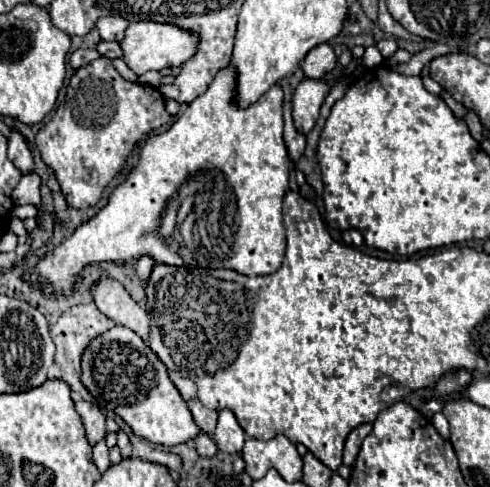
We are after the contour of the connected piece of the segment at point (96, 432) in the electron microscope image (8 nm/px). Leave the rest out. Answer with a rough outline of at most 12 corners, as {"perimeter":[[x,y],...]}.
{"perimeter":[[75,402],[87,440],[105,438],[105,414],[95,402]]}

